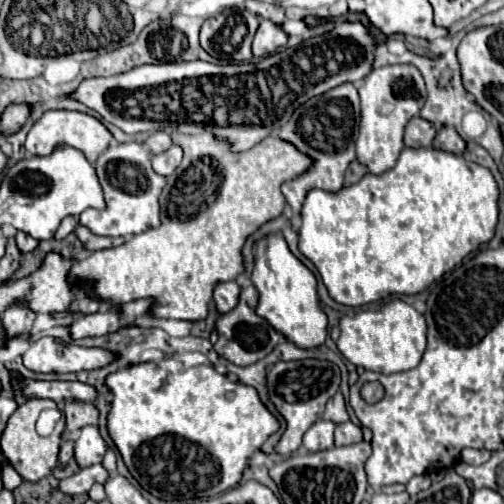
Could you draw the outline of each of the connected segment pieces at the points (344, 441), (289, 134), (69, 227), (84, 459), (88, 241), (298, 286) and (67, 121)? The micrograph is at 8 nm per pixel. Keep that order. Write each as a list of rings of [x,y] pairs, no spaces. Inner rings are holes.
[[[347,421],[343,425],[337,425],[335,429],[335,445],[341,447],[341,445],[353,445],[353,443],[359,443],[363,441],[363,435],[361,435],[361,427]]]
[[[343,83],[319,97],[313,97],[311,101],[303,103],[291,119],[279,129],[277,137],[293,143],[303,155],[311,159],[311,167],[281,185],[281,193],[285,195],[287,203],[293,207],[295,213],[299,213],[303,205],[303,197],[309,189],[325,189],[325,191],[339,191],[343,187],[343,175],[349,163],[355,159],[355,141],[359,133],[359,95],[353,83]]]
[[[65,217],[65,219],[61,221],[57,233],[55,233],[55,239],[65,239],[69,233],[73,233],[75,225],[77,225],[77,219],[75,219],[75,217]]]
[[[83,427],[77,435],[75,443],[75,459],[79,467],[89,467],[103,461],[103,455],[107,451],[107,445],[99,433],[97,427]]]
[[[77,225],[75,235],[77,235],[77,237],[79,237],[79,241],[83,243],[83,247],[85,247],[85,249],[89,249],[89,251],[109,249],[109,247],[117,247],[117,245],[121,245],[121,243],[123,243],[123,239],[121,239],[121,237],[117,237],[117,239],[113,239],[113,237],[97,237],[97,235],[93,235],[91,231],[87,231],[87,229],[85,229],[85,227],[81,227],[81,225]]]
[[[269,233],[253,245],[253,273],[251,283],[259,293],[257,315],[265,317],[279,333],[283,333],[297,347],[309,349],[325,343],[327,317],[319,307],[315,275],[289,251],[281,233]]]
[[[47,111],[43,113],[43,117],[39,121],[35,121],[35,125],[31,127],[29,135],[27,135],[27,141],[25,141],[25,149],[29,155],[51,155],[53,149],[57,145],[69,145],[69,147],[75,147],[79,149],[87,161],[95,163],[95,159],[109,147],[113,135],[107,131],[107,127],[87,115],[87,113],[79,113],[79,111]]]

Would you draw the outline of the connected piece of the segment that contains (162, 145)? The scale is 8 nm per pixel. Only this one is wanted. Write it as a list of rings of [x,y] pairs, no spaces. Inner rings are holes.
[[[157,131],[157,133],[149,135],[145,143],[147,143],[147,145],[149,145],[149,149],[157,155],[157,153],[165,151],[165,149],[171,145],[171,137],[169,137],[165,131]]]

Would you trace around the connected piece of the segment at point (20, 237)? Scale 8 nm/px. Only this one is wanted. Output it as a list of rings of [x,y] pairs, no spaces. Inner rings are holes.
[[[17,231],[15,241],[17,241],[17,249],[19,249],[21,253],[29,253],[29,251],[33,251],[33,249],[37,247],[37,241],[35,241],[31,235],[23,233],[23,231]]]

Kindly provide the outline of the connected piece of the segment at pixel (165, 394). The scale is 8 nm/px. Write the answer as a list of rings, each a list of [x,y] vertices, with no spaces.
[[[171,359],[169,373],[155,363],[139,363],[111,373],[107,377],[107,385],[113,393],[107,417],[111,439],[141,487],[167,503],[217,497],[219,493],[235,487],[241,481],[251,455],[259,451],[267,437],[281,427],[271,411],[261,403],[255,387],[230,381],[225,375],[219,375],[211,365],[183,367],[179,361]]]

